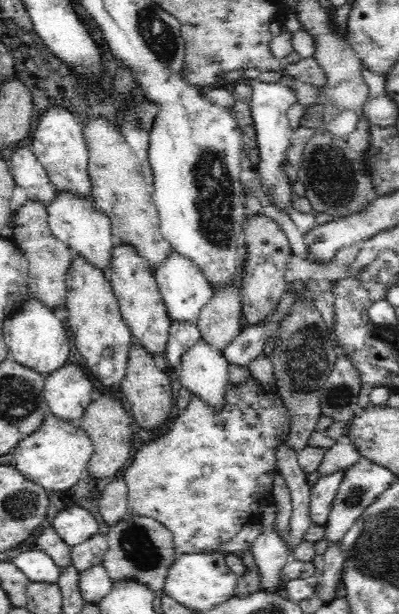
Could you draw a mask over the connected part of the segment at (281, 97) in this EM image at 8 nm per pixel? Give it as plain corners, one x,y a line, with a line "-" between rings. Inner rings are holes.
249,78
246,80
237,80
237,83
246,82
252,88
252,97
249,99
250,113
255,121
256,139
259,148
259,175
263,183
269,189
269,195
275,199
275,203
285,211
291,205
293,191
285,179
283,173
283,159
285,159
285,150
291,143
291,134
294,131
287,118
287,109
294,103
298,103
297,97
290,86
285,83
264,83
259,78

